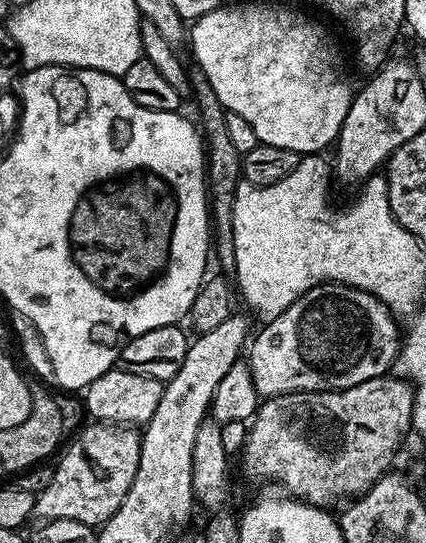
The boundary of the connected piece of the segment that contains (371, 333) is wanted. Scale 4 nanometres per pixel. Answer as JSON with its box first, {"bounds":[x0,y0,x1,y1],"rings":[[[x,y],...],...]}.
{"bounds":[248,284,400,397],"rings":[[[317,284],[284,314],[263,323],[248,348],[248,363],[259,397],[283,396],[293,392],[342,392],[345,388],[385,376],[394,367],[400,347],[400,328],[395,313],[383,300],[347,284]]]}

